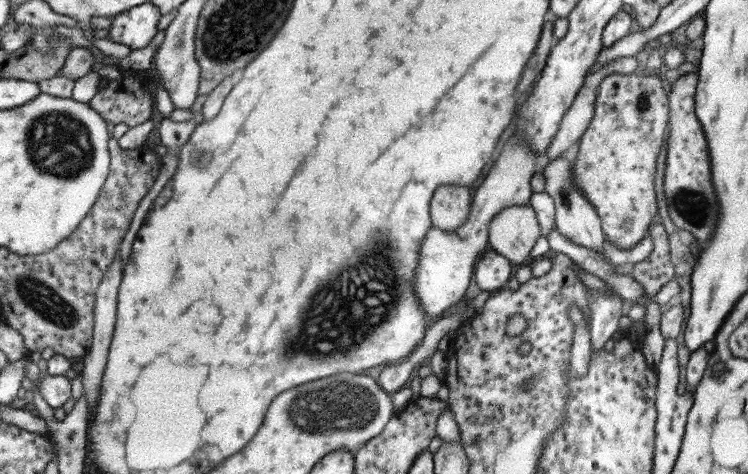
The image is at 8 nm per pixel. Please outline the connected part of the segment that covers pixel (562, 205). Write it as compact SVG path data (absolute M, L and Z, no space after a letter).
M571 147L567 152L557 155L553 161L549 161L543 168L543 178L545 178L545 187L543 192L552 198L554 202L554 232L559 231L561 235L565 235L567 239L601 253L601 257L606 259L603 253L604 234L602 233L599 217L593 209L593 205L587 202L587 197L583 197L583 193L577 189L577 185L573 183L573 177L570 172L570 162L576 153L576 148Z

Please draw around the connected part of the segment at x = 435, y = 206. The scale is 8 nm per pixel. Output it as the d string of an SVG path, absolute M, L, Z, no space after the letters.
M441 184L429 202L431 224L442 231L453 231L469 215L472 190L463 185Z

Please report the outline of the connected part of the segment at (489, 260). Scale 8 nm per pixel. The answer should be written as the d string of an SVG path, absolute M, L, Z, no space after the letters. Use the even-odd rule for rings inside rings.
M487 250L478 257L473 268L473 278L481 290L496 292L507 284L512 263L495 251Z

